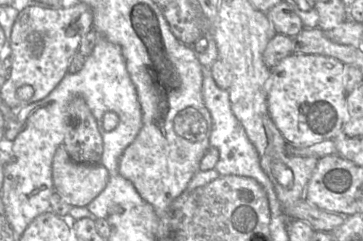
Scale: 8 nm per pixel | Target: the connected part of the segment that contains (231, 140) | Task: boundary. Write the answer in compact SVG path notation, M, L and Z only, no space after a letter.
M204 68L202 97L212 119L209 144L219 151L219 159L214 169L220 176L236 175L253 178L264 188L268 202L271 202L270 194L274 194L273 184L261 169L257 150L248 139L243 126L231 110L228 90L223 90L217 86L210 74L209 68Z

